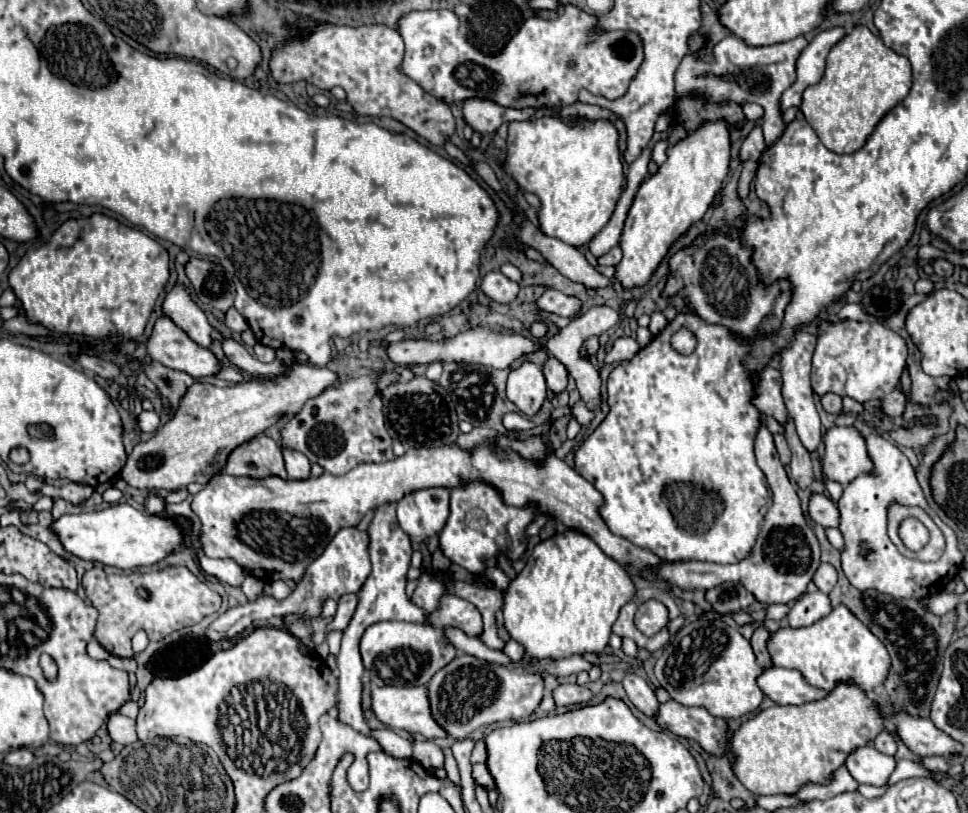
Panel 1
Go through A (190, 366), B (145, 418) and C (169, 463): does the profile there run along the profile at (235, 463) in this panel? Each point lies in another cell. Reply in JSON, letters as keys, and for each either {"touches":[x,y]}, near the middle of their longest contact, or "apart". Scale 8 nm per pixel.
{"A":"apart","B":"apart","C":{"touches":[237,447]}}

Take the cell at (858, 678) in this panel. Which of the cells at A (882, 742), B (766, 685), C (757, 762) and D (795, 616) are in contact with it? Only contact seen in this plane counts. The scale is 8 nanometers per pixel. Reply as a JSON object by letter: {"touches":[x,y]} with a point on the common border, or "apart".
{"A":"apart","B":{"touches":[803,676]},"C":{"touches":[851,684]},"D":{"touches":[813,623]}}

